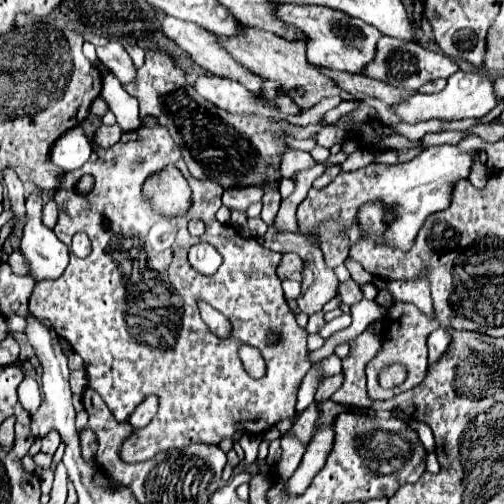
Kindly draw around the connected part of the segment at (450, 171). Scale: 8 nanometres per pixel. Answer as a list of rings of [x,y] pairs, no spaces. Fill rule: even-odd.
[[[429,146],[421,150],[413,160],[401,164],[369,164],[367,168],[355,172],[339,172],[339,176],[327,184],[323,190],[311,188],[305,200],[297,208],[297,220],[301,232],[313,232],[319,236],[325,264],[329,268],[341,266],[349,248],[355,240],[359,240],[359,228],[355,220],[355,212],[361,204],[371,200],[381,200],[387,208],[397,214],[397,220],[385,234],[389,246],[409,250],[413,246],[415,234],[421,228],[423,220],[439,210],[449,206],[449,196],[455,180],[467,178],[471,160],[475,152],[459,152],[455,146]],[[393,204],[393,206],[391,206]],[[343,226],[347,230],[343,230]]]

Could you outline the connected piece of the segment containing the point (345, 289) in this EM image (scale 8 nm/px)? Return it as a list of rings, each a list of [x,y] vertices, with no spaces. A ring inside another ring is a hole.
[[[349,280],[349,282],[345,282],[345,284],[339,284],[339,296],[341,296],[343,302],[349,304],[349,306],[353,306],[353,304],[357,304],[357,302],[363,300],[361,286],[359,286],[357,282],[353,282],[353,280]]]

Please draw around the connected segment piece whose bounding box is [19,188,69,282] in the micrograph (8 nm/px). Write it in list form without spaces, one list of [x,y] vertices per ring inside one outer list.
[[[33,188],[27,198],[27,222],[19,252],[29,264],[29,276],[35,282],[59,278],[69,264],[69,248],[41,220],[41,188]]]

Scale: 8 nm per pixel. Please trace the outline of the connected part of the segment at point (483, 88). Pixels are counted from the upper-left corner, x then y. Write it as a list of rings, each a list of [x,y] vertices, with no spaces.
[[[455,72],[447,79],[447,88],[439,94],[413,94],[397,104],[393,104],[395,116],[405,124],[419,124],[427,120],[465,120],[465,118],[481,118],[489,110],[497,106],[497,98],[493,94],[493,80],[483,72]]]

